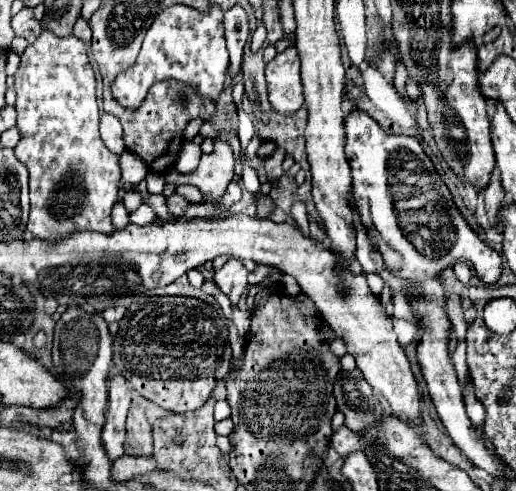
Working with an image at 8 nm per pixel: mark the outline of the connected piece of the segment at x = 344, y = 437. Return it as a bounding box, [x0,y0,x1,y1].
[332,427,360,457]

